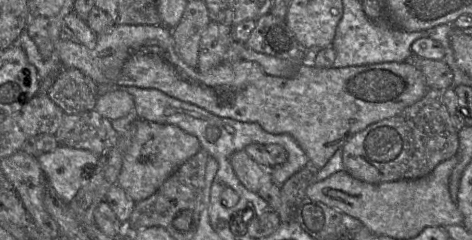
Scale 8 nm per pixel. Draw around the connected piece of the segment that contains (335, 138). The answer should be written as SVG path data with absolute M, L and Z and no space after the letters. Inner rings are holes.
M115 25L109 32L98 35L96 46L93 48L88 48L76 41L63 37L56 43L55 50L63 68L76 68L89 76L99 86L134 86L143 89L157 89L171 97L194 104L219 117L229 118L240 122L257 123L262 127L263 130L271 134L288 134L292 136L304 150L308 157L309 164L314 170L320 170L323 168L329 159L334 155L334 153L338 149L342 149L343 145L353 135L364 130L366 127L373 123L398 115L405 108L422 99L429 90L426 85L424 74L413 65L410 65L406 62L388 62L362 66L350 66L344 68L319 68L310 63L308 59L304 59L303 64L291 77L268 75L257 62L244 60L233 63L222 62L218 66L208 71L200 71L197 68L188 66L179 57L174 47L171 31L172 29L163 25Z

